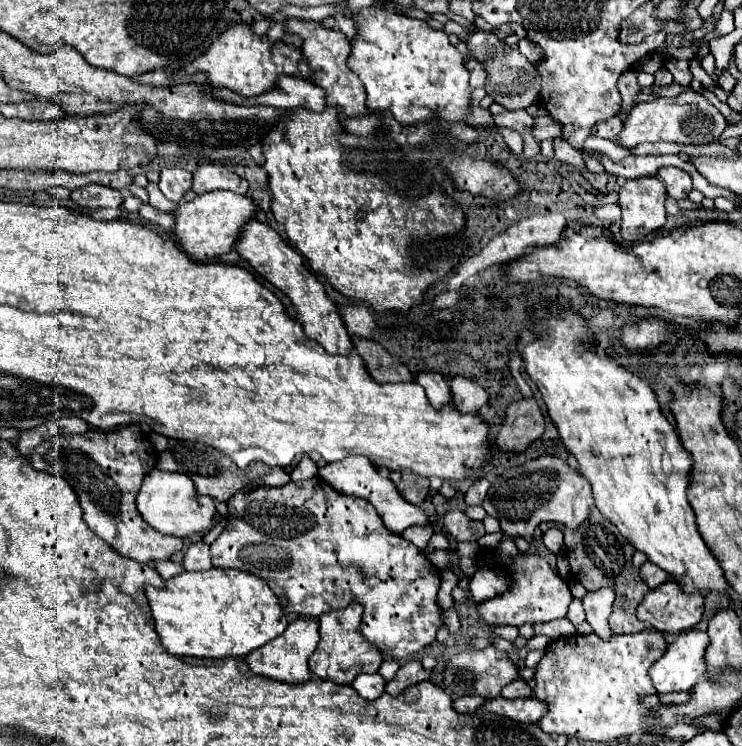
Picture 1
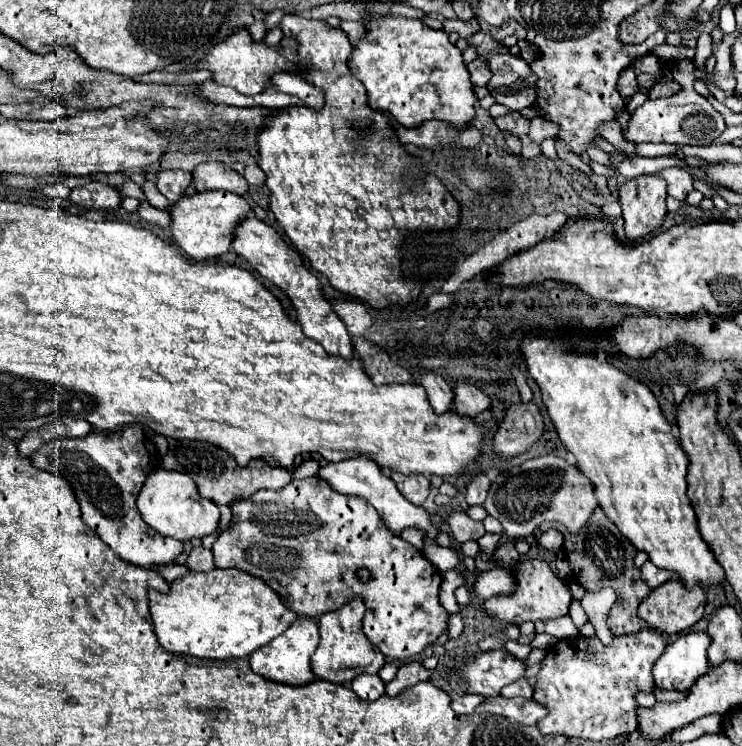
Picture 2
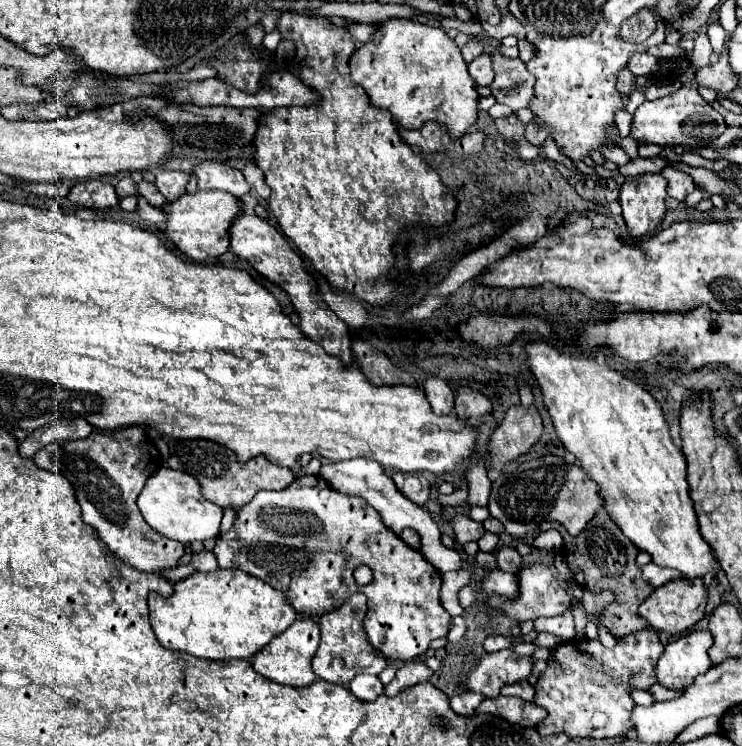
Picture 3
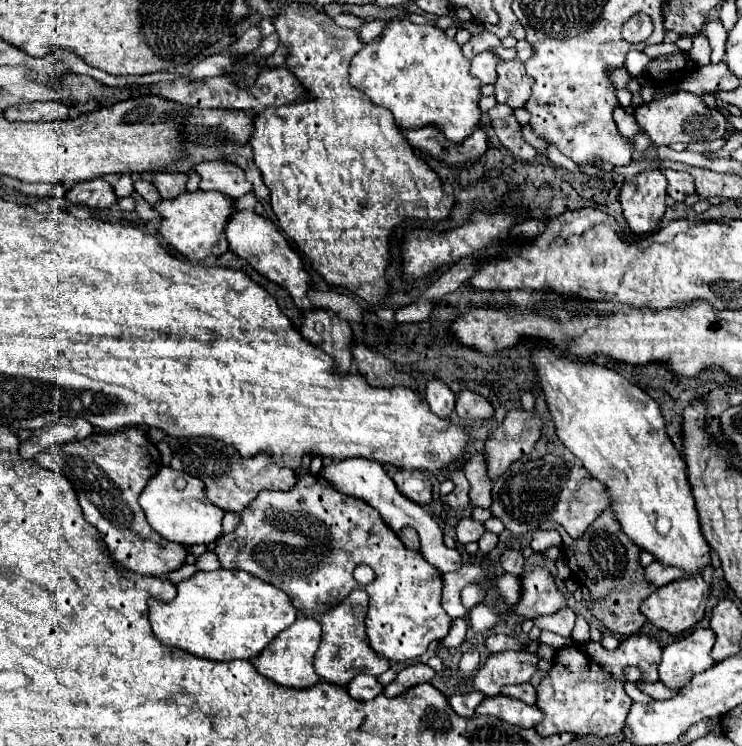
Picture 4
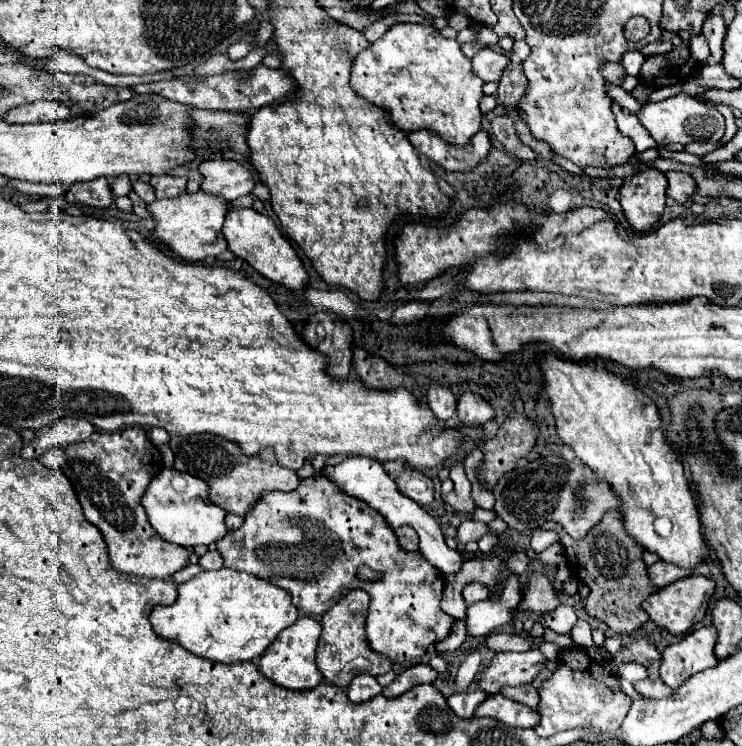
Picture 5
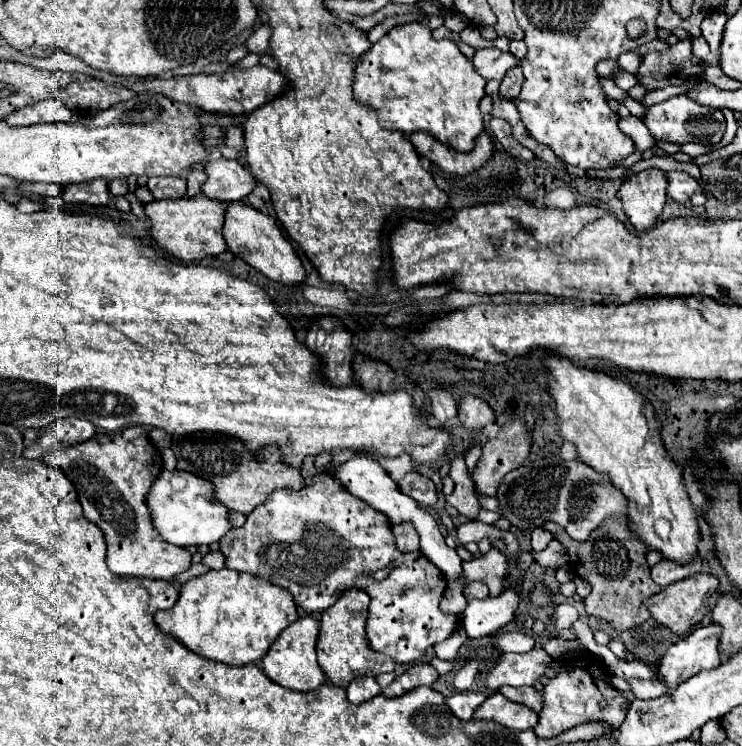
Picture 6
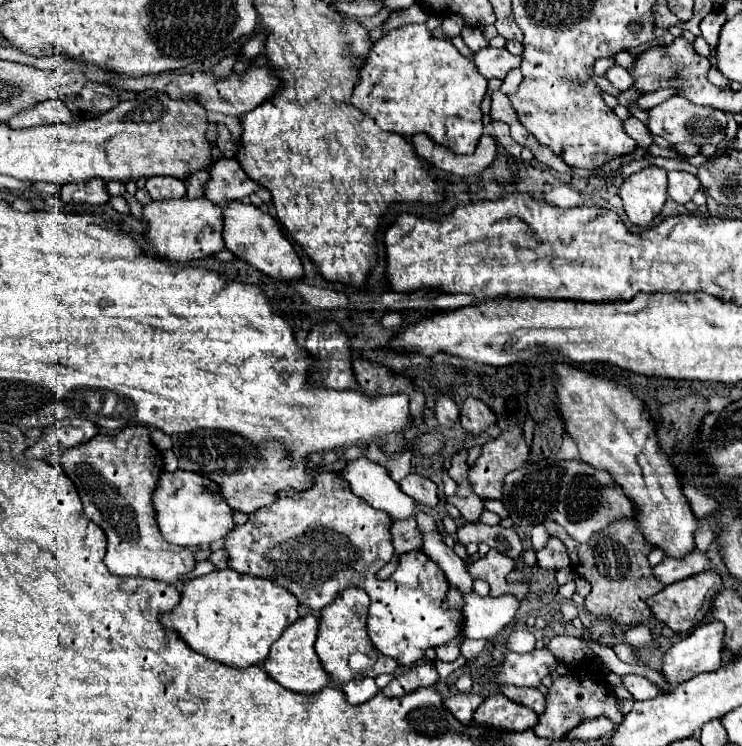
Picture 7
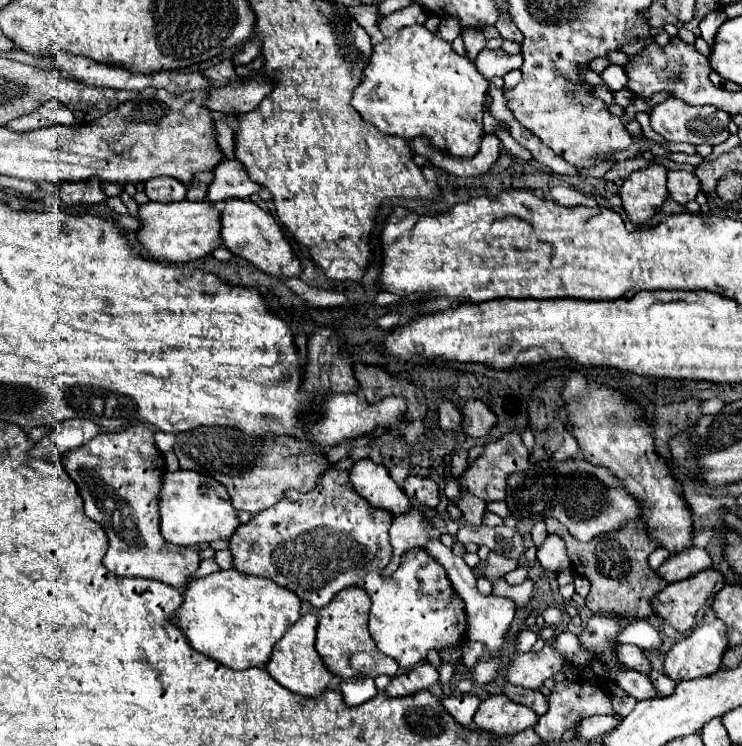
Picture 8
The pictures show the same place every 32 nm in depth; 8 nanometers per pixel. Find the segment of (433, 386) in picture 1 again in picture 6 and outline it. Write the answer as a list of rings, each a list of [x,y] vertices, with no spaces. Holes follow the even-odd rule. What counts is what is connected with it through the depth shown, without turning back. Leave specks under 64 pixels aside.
[[[432,390],[430,398],[432,398],[432,414],[438,418],[438,422],[442,426],[454,422],[454,418],[458,416],[458,406],[454,398],[446,390]]]

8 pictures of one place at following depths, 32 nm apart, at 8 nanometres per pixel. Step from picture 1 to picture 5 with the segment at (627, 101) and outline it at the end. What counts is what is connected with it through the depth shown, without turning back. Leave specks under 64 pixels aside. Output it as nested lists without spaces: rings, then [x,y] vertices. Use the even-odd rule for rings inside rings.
[[[606,62],[606,64],[602,64],[600,72],[602,72],[604,78],[608,78],[608,82],[614,82],[616,86],[620,84],[620,80],[622,80],[624,74],[626,74],[624,68],[622,68],[620,64],[616,64],[616,62]]]

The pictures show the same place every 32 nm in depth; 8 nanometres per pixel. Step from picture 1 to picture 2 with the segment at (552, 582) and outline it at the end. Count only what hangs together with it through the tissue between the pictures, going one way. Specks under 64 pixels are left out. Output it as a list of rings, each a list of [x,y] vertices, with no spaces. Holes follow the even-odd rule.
[[[526,560],[520,562],[514,570],[514,578],[516,578],[516,594],[508,596],[508,598],[490,598],[484,602],[484,610],[488,616],[496,616],[504,622],[512,622],[512,624],[522,624],[526,620],[546,620],[546,618],[558,618],[568,614],[568,606],[572,602],[572,594],[568,590],[568,586],[564,586],[556,574],[550,570],[550,566],[542,560]]]

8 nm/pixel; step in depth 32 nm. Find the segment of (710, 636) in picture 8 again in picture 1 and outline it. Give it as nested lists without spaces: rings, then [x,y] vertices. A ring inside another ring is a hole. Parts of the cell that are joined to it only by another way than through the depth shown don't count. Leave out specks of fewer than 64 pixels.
[[[690,630],[690,632],[682,632],[670,646],[668,650],[662,654],[660,660],[654,662],[652,670],[650,670],[650,678],[652,684],[658,692],[688,692],[698,678],[702,678],[706,674],[706,646],[710,644],[710,638],[706,632],[700,630]]]

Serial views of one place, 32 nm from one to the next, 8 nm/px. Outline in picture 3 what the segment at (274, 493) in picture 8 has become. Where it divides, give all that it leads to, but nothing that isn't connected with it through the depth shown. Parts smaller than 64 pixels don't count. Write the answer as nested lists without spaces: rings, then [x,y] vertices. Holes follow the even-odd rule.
[[[170,438],[168,446],[172,454],[168,460],[168,468],[192,474],[200,482],[204,498],[214,502],[220,508],[240,510],[256,496],[256,492],[284,490],[296,480],[292,470],[272,464],[266,456],[256,456],[248,462],[242,462],[230,448],[218,442],[212,442],[212,440],[174,440]]]

